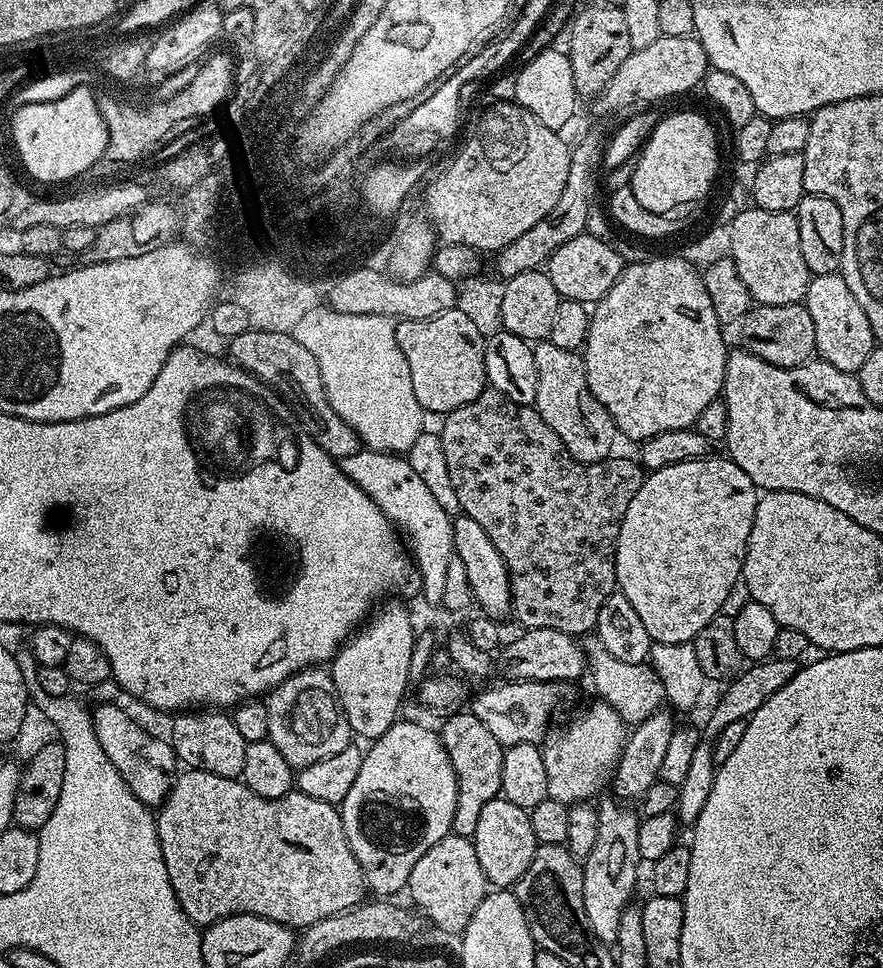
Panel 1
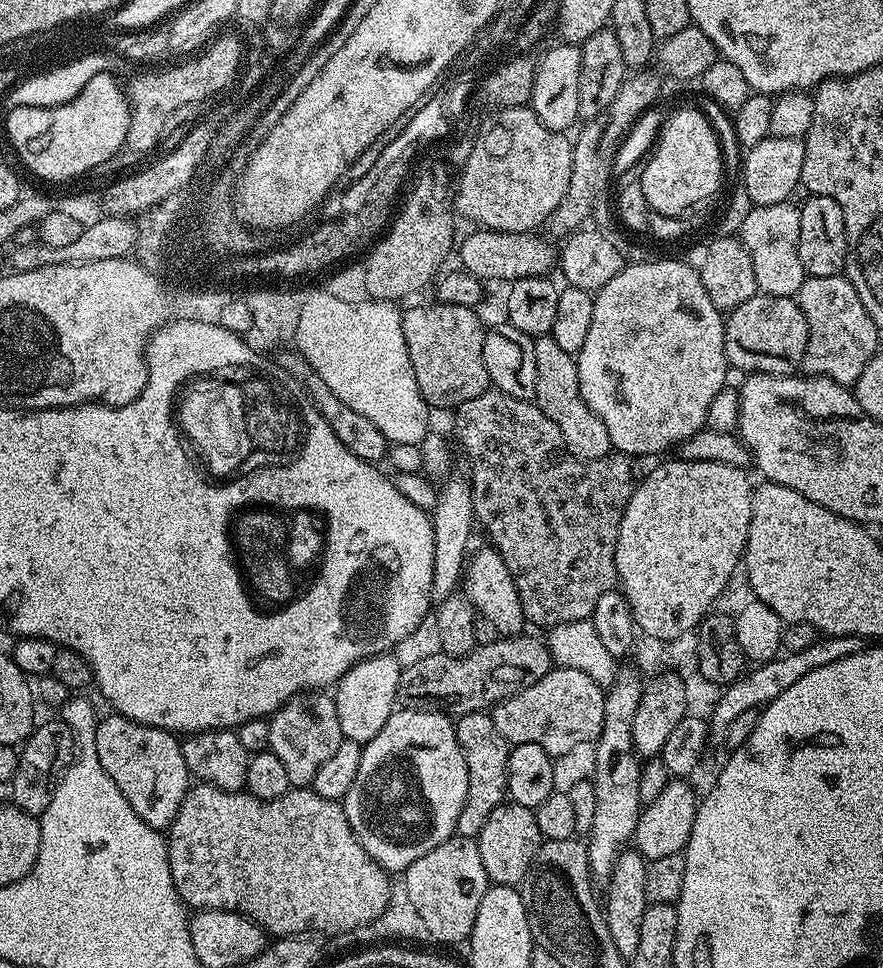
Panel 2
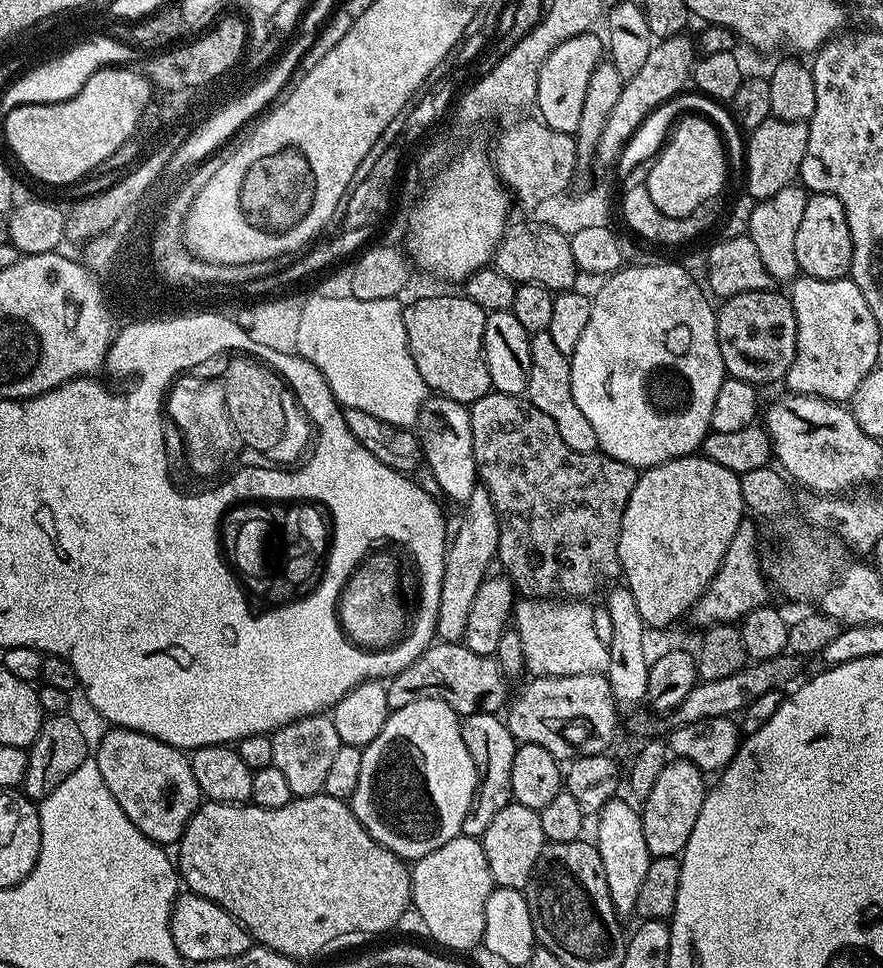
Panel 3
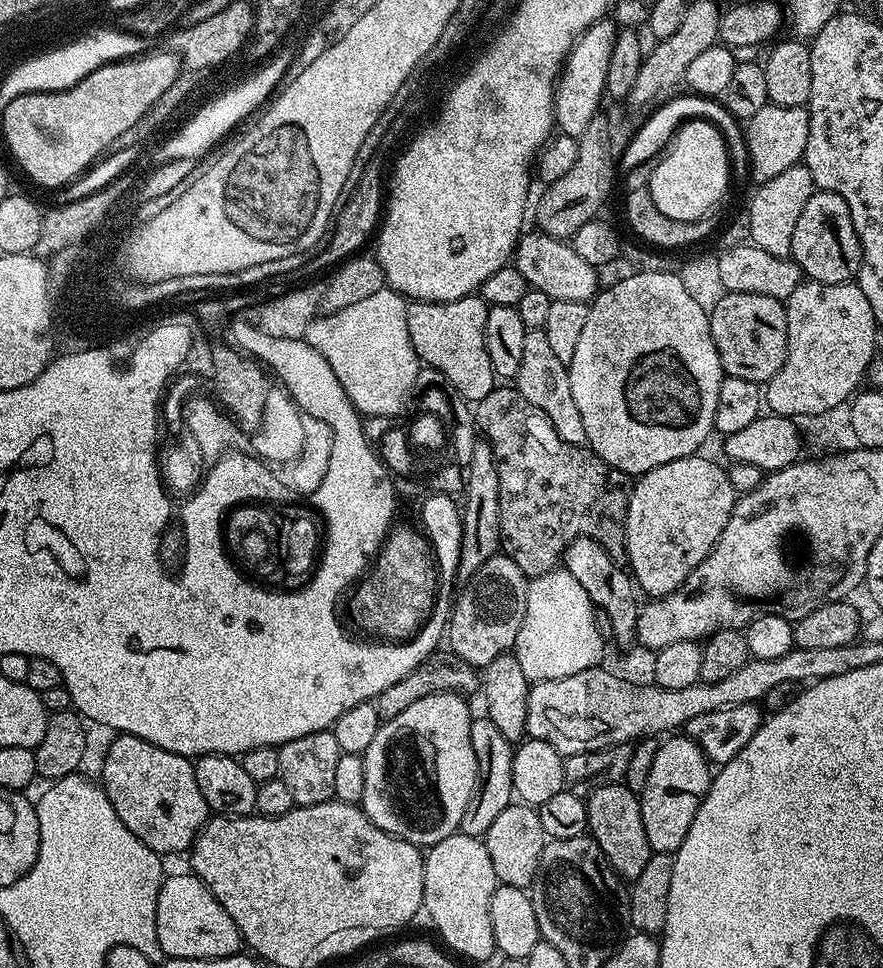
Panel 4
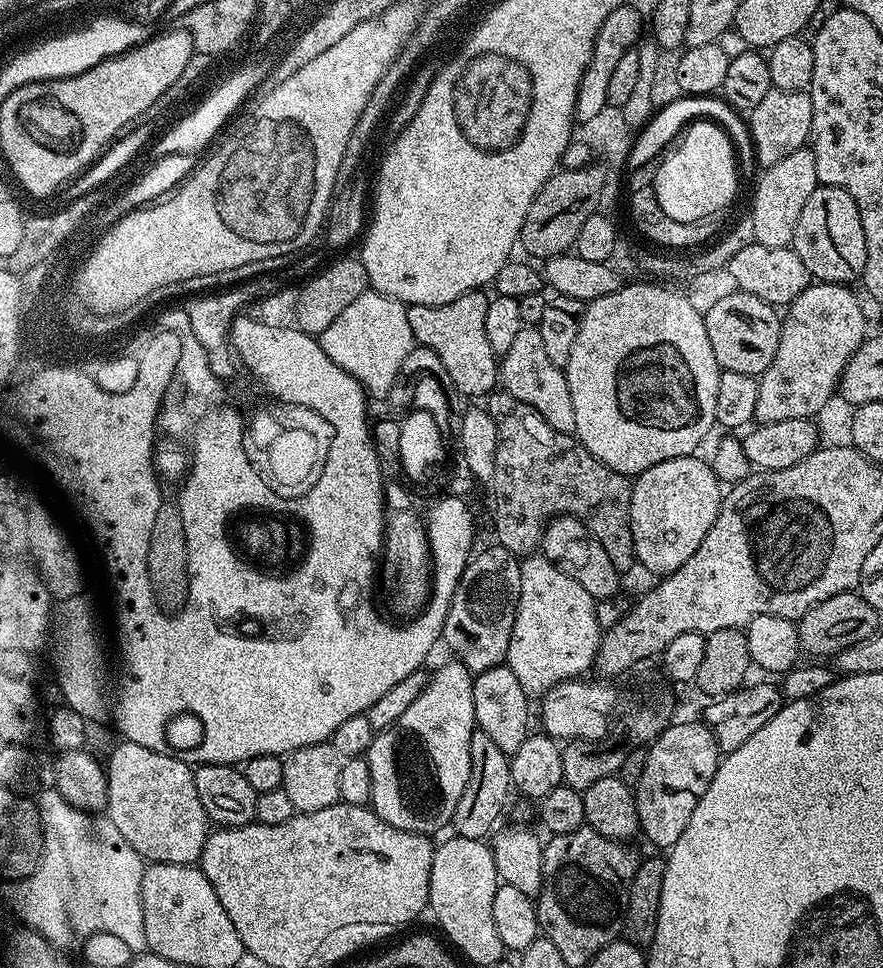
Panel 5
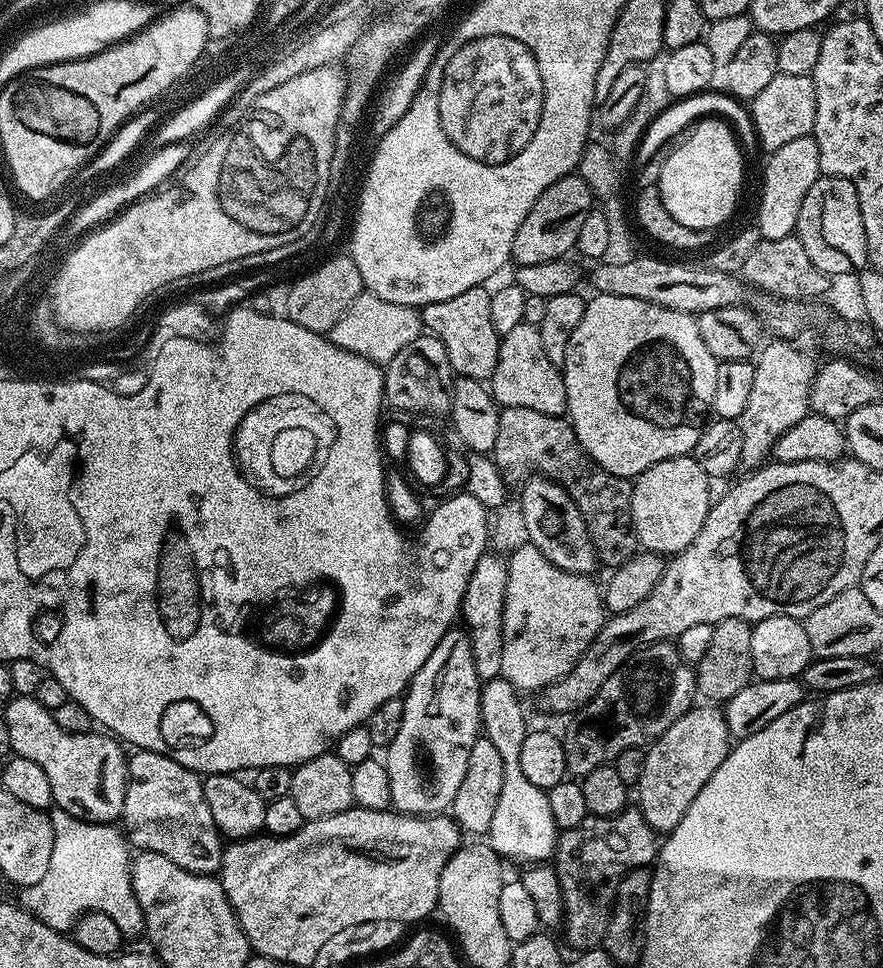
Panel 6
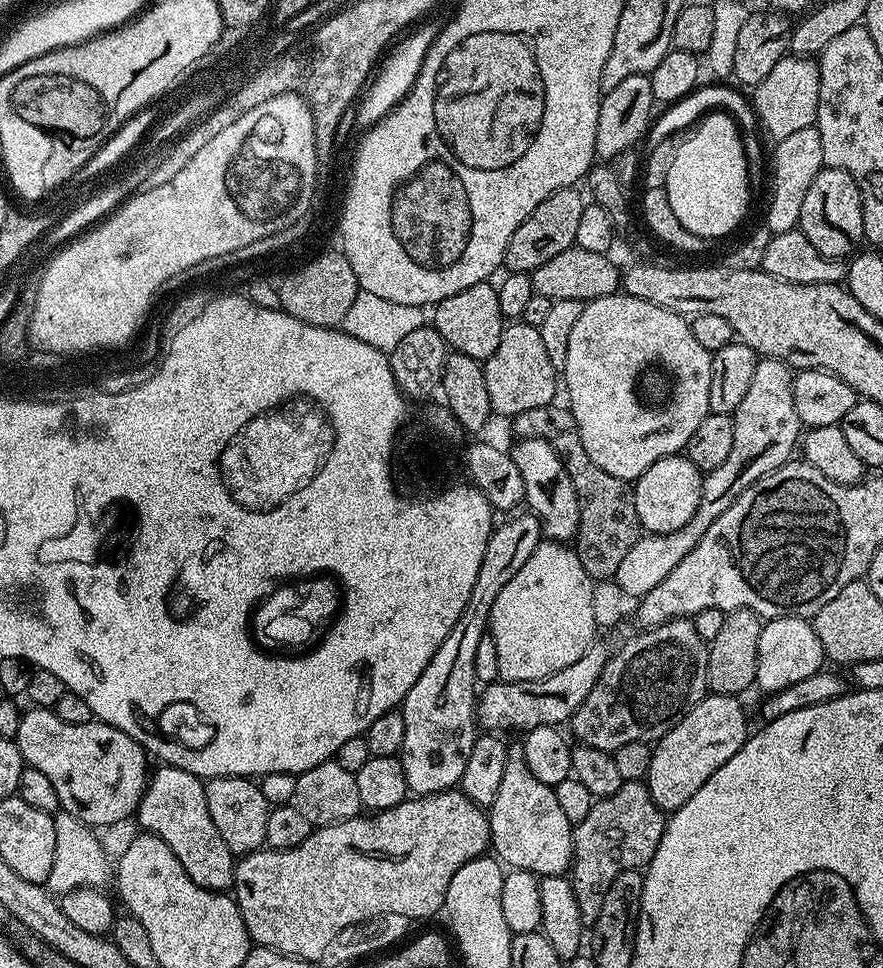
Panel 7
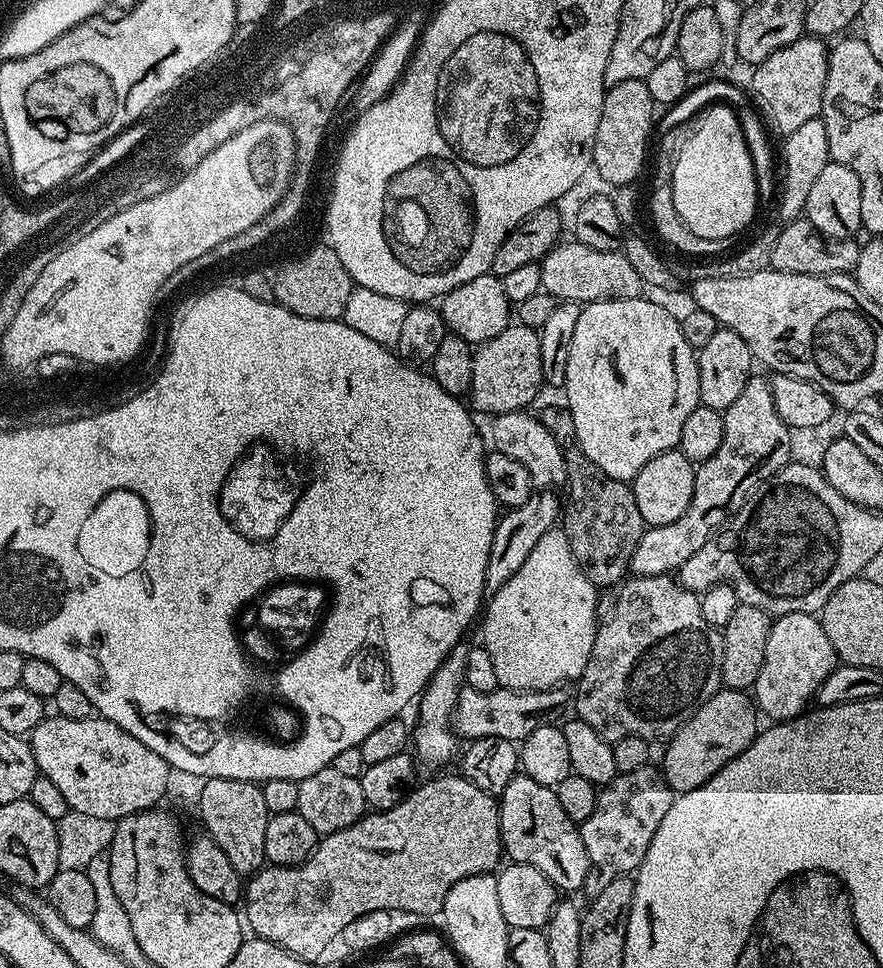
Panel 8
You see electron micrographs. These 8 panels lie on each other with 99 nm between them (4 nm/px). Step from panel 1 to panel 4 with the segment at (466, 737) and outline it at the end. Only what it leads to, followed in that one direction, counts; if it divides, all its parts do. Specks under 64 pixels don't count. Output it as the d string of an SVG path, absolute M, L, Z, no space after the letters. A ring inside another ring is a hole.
M487 718L473 719L470 726L470 742L474 746L474 758L476 759L476 785L472 791L470 802L466 806L466 814L462 814L462 822L459 831L465 836L483 838L494 823L494 818L502 814L508 805L513 803L512 790L512 753L513 741L508 740L494 722Z

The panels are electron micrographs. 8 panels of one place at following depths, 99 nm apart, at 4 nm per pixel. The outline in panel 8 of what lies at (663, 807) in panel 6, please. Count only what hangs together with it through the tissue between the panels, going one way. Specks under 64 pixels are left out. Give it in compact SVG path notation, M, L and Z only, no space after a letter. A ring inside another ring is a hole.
M721 687L704 704L699 704L694 714L667 741L662 771L664 780L679 794L698 790L714 774L718 774L738 754L745 752L756 739L758 709L747 691Z

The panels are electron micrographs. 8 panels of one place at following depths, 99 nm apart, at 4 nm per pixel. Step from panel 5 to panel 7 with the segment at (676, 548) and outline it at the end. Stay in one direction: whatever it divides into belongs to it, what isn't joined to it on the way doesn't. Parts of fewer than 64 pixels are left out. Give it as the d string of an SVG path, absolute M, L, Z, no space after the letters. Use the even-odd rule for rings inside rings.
M687 455L667 456L654 462L654 466L647 468L634 482L641 529L645 533L658 534L682 530L682 526L686 526L686 522L694 518L694 510L698 510L703 485L702 474L696 469L694 462L688 460Z

